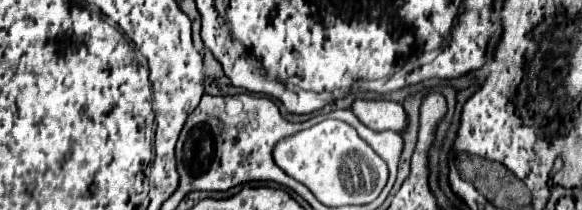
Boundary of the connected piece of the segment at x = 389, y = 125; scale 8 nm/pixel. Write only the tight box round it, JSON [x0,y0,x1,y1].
[351,100,407,132]

